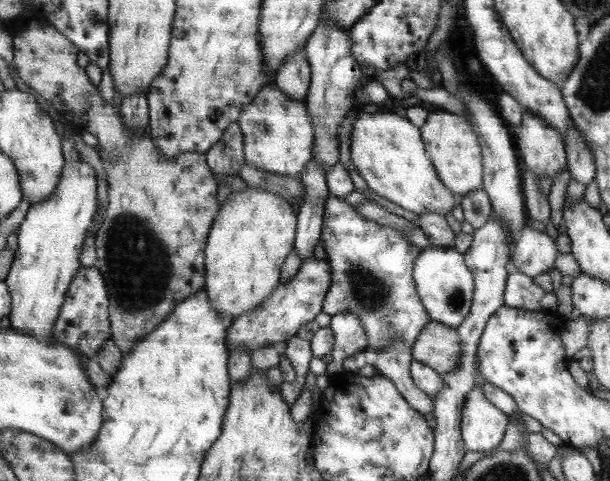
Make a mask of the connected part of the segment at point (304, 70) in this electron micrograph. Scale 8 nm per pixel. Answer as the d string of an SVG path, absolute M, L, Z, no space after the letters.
M301 49L294 56L286 58L286 62L276 72L274 85L290 100L303 101L310 87L311 67L306 53Z

